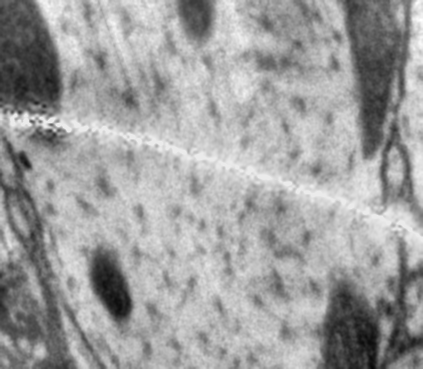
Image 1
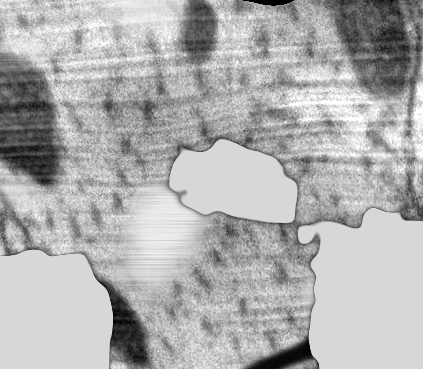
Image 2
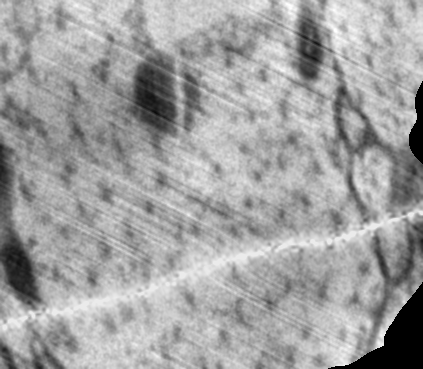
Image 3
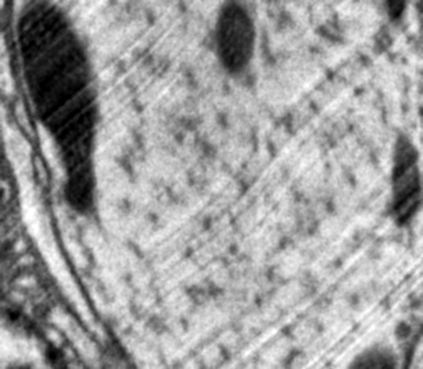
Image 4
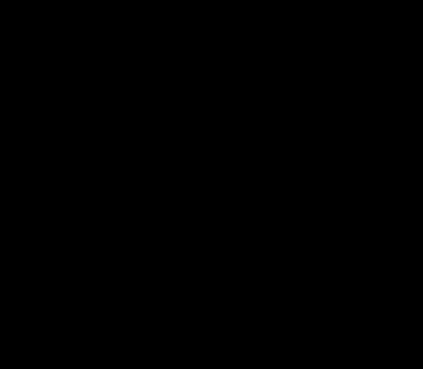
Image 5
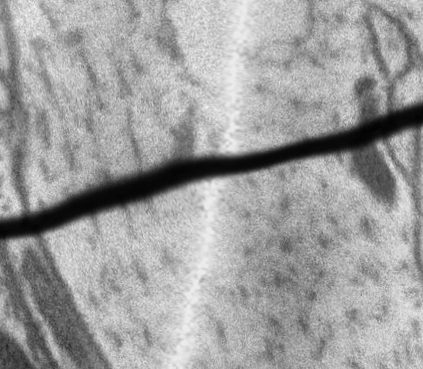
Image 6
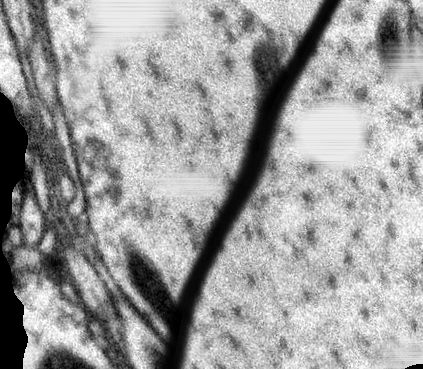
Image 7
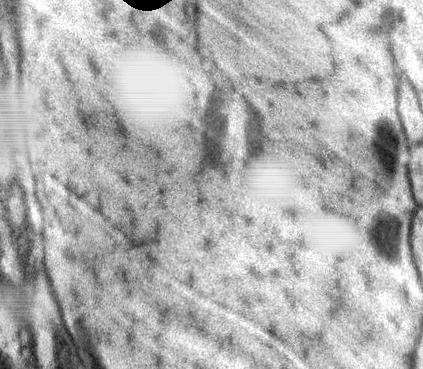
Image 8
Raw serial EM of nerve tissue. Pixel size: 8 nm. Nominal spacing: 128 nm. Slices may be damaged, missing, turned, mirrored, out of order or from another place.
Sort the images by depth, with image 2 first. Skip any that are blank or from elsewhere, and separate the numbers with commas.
2, 1, 4, 3, 7, 8, 6

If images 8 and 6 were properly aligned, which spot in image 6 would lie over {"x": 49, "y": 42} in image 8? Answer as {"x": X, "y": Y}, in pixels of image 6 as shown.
{"x": 27, "y": 61}

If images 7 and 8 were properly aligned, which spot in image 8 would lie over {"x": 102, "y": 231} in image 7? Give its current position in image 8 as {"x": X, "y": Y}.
{"x": 48, "y": 253}

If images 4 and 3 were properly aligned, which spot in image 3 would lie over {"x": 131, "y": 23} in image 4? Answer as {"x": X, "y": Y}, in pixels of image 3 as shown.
{"x": 41, "y": 64}

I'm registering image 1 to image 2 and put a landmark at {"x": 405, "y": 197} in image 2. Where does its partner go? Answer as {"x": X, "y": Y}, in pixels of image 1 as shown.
{"x": 382, "y": 157}

